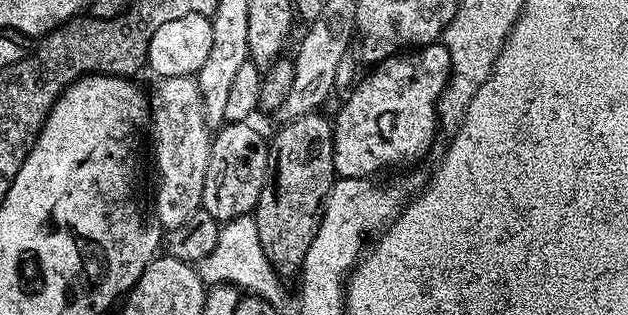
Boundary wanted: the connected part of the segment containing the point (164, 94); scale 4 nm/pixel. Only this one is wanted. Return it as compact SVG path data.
M171 76L156 84L153 94L151 90L153 158L157 161L158 174L155 217L166 231L171 231L201 209L213 134L205 119L205 105L196 77Z

